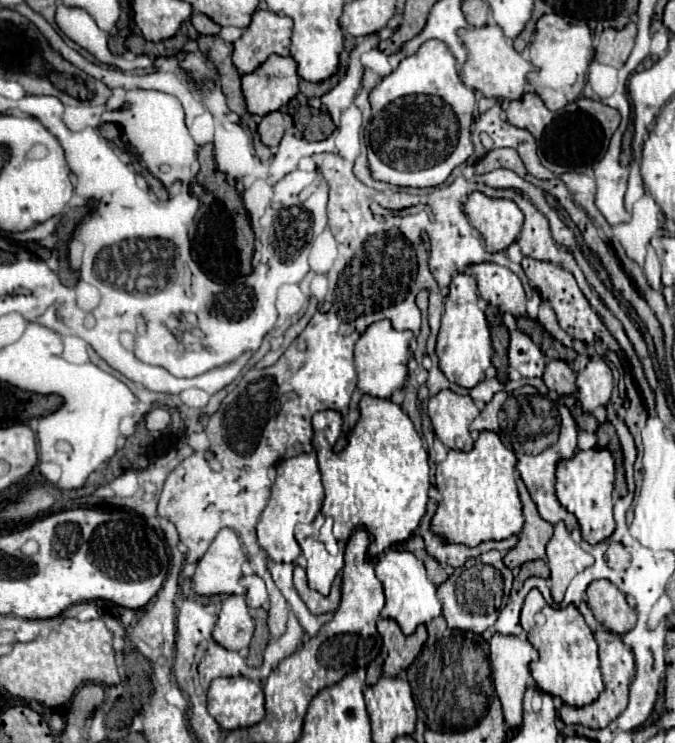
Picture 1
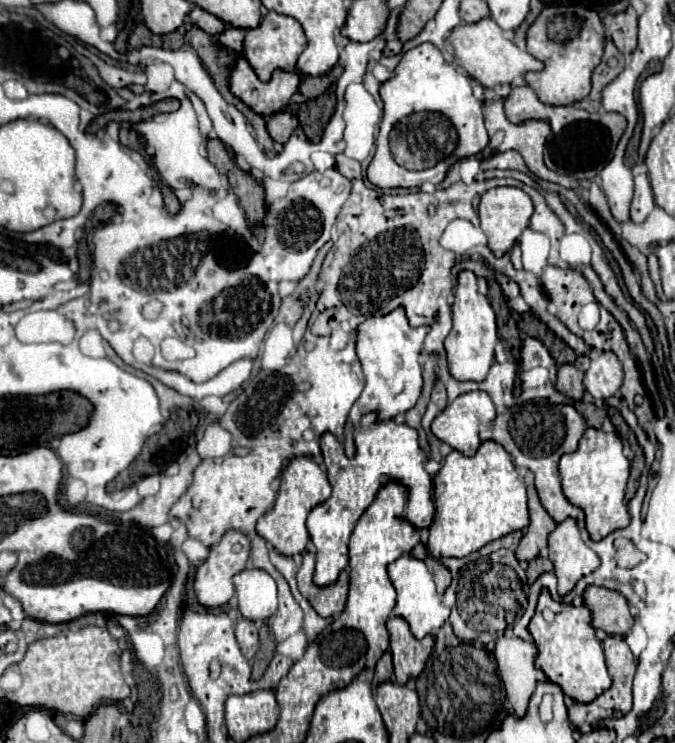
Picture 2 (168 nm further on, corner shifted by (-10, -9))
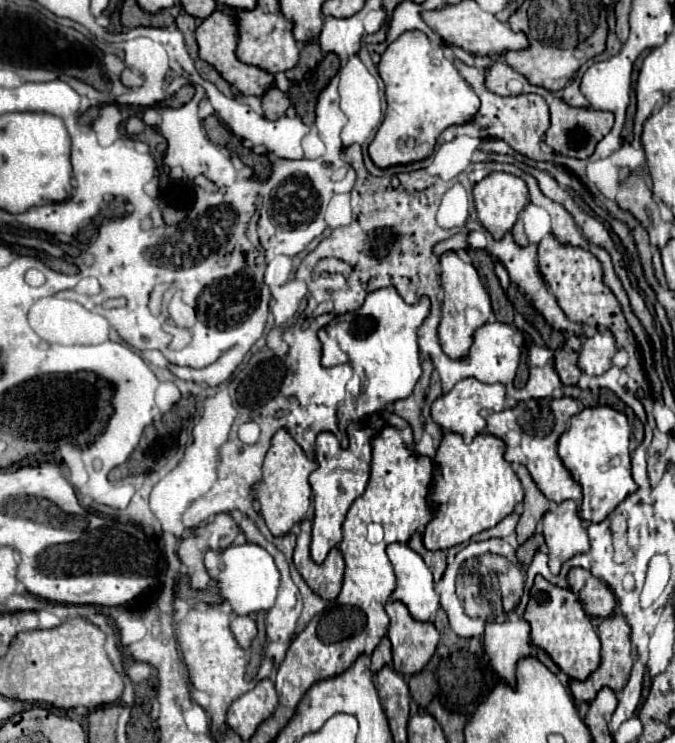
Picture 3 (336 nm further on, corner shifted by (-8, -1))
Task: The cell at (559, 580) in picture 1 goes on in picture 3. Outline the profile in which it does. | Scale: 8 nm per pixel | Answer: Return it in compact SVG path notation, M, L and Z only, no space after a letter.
M564 501L542 517L542 535L546 539L550 571L560 573L562 565L574 555L590 551L590 539L578 517L578 505Z

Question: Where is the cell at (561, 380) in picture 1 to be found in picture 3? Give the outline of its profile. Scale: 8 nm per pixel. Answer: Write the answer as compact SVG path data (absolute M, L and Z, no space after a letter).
M556 351L556 371L564 385L578 385L578 379L582 375L578 367L578 355L574 351Z

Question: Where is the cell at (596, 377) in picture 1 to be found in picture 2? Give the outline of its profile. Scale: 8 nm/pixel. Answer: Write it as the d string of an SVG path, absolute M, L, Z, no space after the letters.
M602 351L590 361L584 373L584 387L594 399L606 399L618 393L622 385L622 365L612 351Z

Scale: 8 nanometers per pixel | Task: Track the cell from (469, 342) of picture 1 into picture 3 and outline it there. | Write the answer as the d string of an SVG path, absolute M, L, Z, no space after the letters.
M444 253L440 259L442 267L442 289L444 289L444 301L442 301L442 321L438 327L438 337L444 353L450 359L464 359L470 353L470 347L474 343L476 331L486 325L494 322L492 317L492 305L490 305L490 295L484 289L478 271L474 269L472 263L466 263L458 257L458 253Z

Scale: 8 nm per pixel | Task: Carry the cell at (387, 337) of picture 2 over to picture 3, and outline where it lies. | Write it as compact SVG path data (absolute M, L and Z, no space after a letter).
M384 287L370 293L360 309L336 317L320 331L322 365L332 367L350 363L362 381L358 401L370 395L370 413L386 409L398 399L412 395L416 381L422 375L418 355L418 329L430 315L430 301L420 297L416 305L408 305L394 287Z

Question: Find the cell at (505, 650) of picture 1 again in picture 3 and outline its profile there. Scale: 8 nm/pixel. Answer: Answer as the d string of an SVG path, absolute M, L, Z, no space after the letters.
M528 568L526 574L524 593L519 605L516 607L518 621L512 621L512 623L508 623L508 621L506 623L490 623L490 625L486 625L486 631L484 631L484 649L490 655L490 665L494 667L494 671L501 677L501 680L508 683L512 689L516 689L514 685L516 685L516 665L518 665L518 661L524 659L524 657L536 657L534 655L534 647L532 647L532 637L530 637L530 625L523 619L524 610L530 600L530 590L534 584L534 581L532 581L528 585Z

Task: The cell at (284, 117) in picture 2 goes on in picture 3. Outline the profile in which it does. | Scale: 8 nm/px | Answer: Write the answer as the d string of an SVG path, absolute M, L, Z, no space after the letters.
M270 87L262 97L262 107L264 107L264 117L270 121L276 121L282 115L286 115L290 107L290 99L278 87Z

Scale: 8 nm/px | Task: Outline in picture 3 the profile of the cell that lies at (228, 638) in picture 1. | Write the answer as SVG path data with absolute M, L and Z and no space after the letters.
M248 615L246 617L234 617L230 627L232 627L232 633L234 633L238 645L242 649L248 649L254 635L256 635L256 621L252 617L248 617Z

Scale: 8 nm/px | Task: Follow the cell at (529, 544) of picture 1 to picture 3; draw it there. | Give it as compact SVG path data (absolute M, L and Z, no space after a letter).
M522 465L518 469L518 479L520 479L522 489L524 489L524 513L518 521L516 537L518 537L518 543L522 545L534 535L534 531L536 531L538 523L542 521L544 513L550 509L550 501L540 493L540 489L534 485L528 469L522 467Z

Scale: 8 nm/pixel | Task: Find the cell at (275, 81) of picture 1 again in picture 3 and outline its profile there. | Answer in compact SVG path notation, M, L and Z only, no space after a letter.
M214 11L206 21L202 21L196 29L196 41L200 47L200 59L204 59L208 65L212 65L240 95L256 95L262 97L272 85L274 85L274 75L260 69L260 67L250 67L242 63L236 57L236 45L238 45L238 19L232 13L222 13Z

